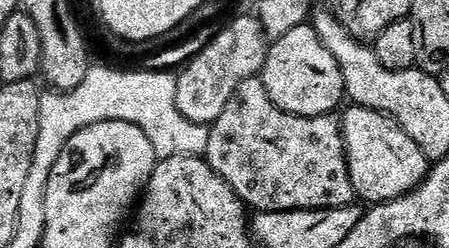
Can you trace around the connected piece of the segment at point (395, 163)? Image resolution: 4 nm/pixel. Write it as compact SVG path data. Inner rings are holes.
M349 105L347 109L342 114L344 147L348 152L350 178L357 199L365 198L368 204L379 204L419 190L430 169L422 148L418 148L418 144L414 144L414 140L410 140L410 136L406 136L402 127L389 115L361 106Z

